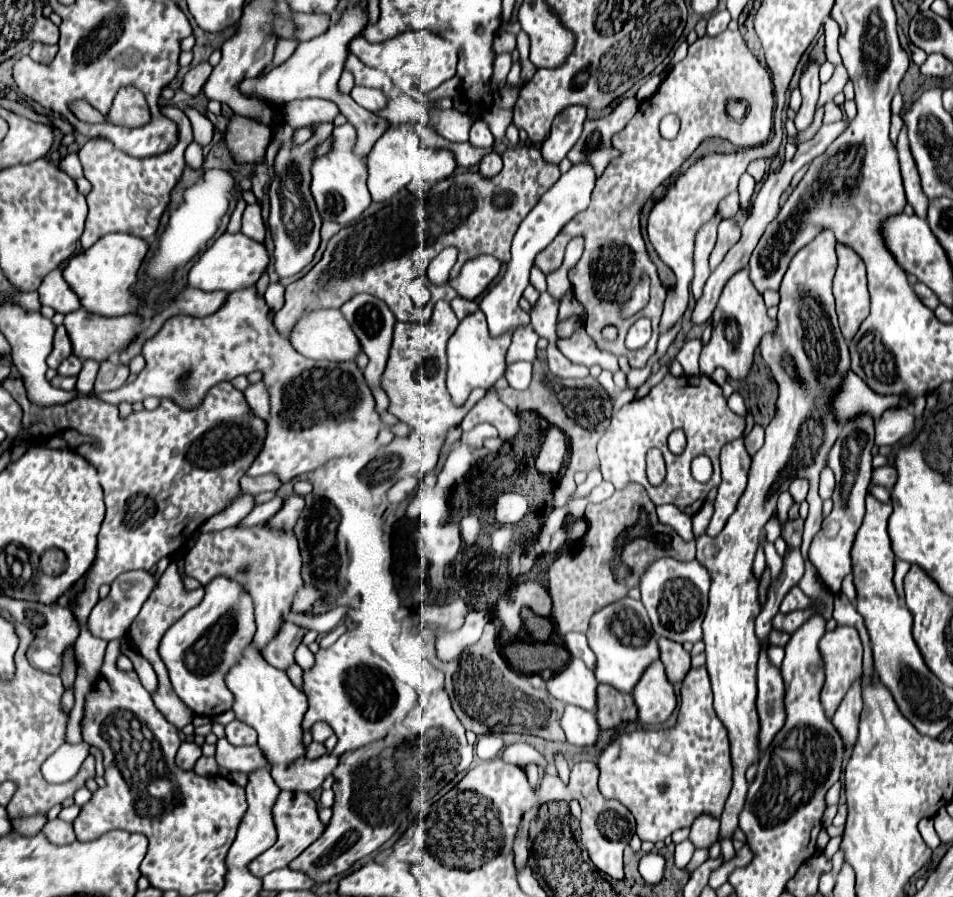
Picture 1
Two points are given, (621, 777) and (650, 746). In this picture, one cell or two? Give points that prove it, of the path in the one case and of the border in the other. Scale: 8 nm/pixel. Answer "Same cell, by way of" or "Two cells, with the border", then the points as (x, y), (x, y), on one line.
Same cell, by way of (621, 776)

